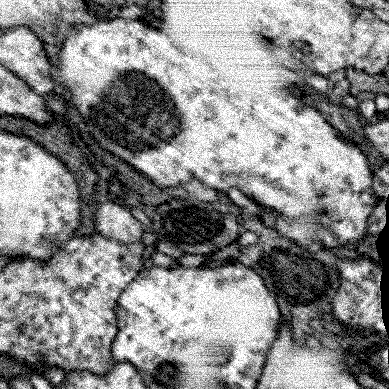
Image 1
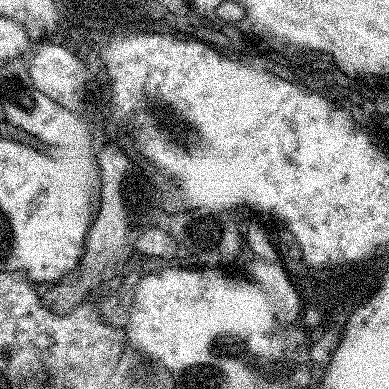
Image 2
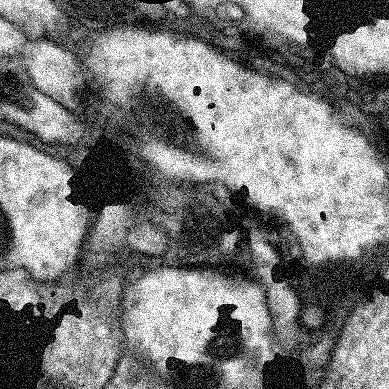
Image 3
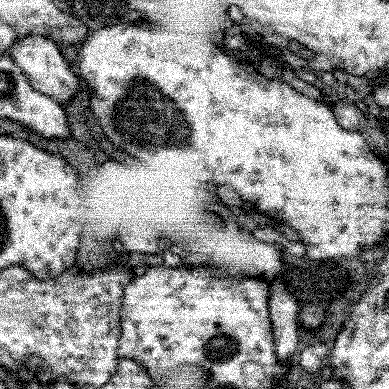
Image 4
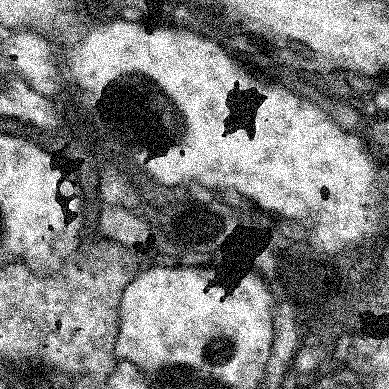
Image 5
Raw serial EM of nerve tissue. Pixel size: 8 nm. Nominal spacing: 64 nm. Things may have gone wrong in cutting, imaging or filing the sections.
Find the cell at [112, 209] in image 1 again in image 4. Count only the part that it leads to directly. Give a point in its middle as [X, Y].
[136, 234]

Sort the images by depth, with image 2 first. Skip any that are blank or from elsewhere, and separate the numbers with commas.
2, 3, 4, 5, 1

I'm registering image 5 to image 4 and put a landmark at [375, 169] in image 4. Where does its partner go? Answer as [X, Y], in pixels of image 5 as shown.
[375, 169]

